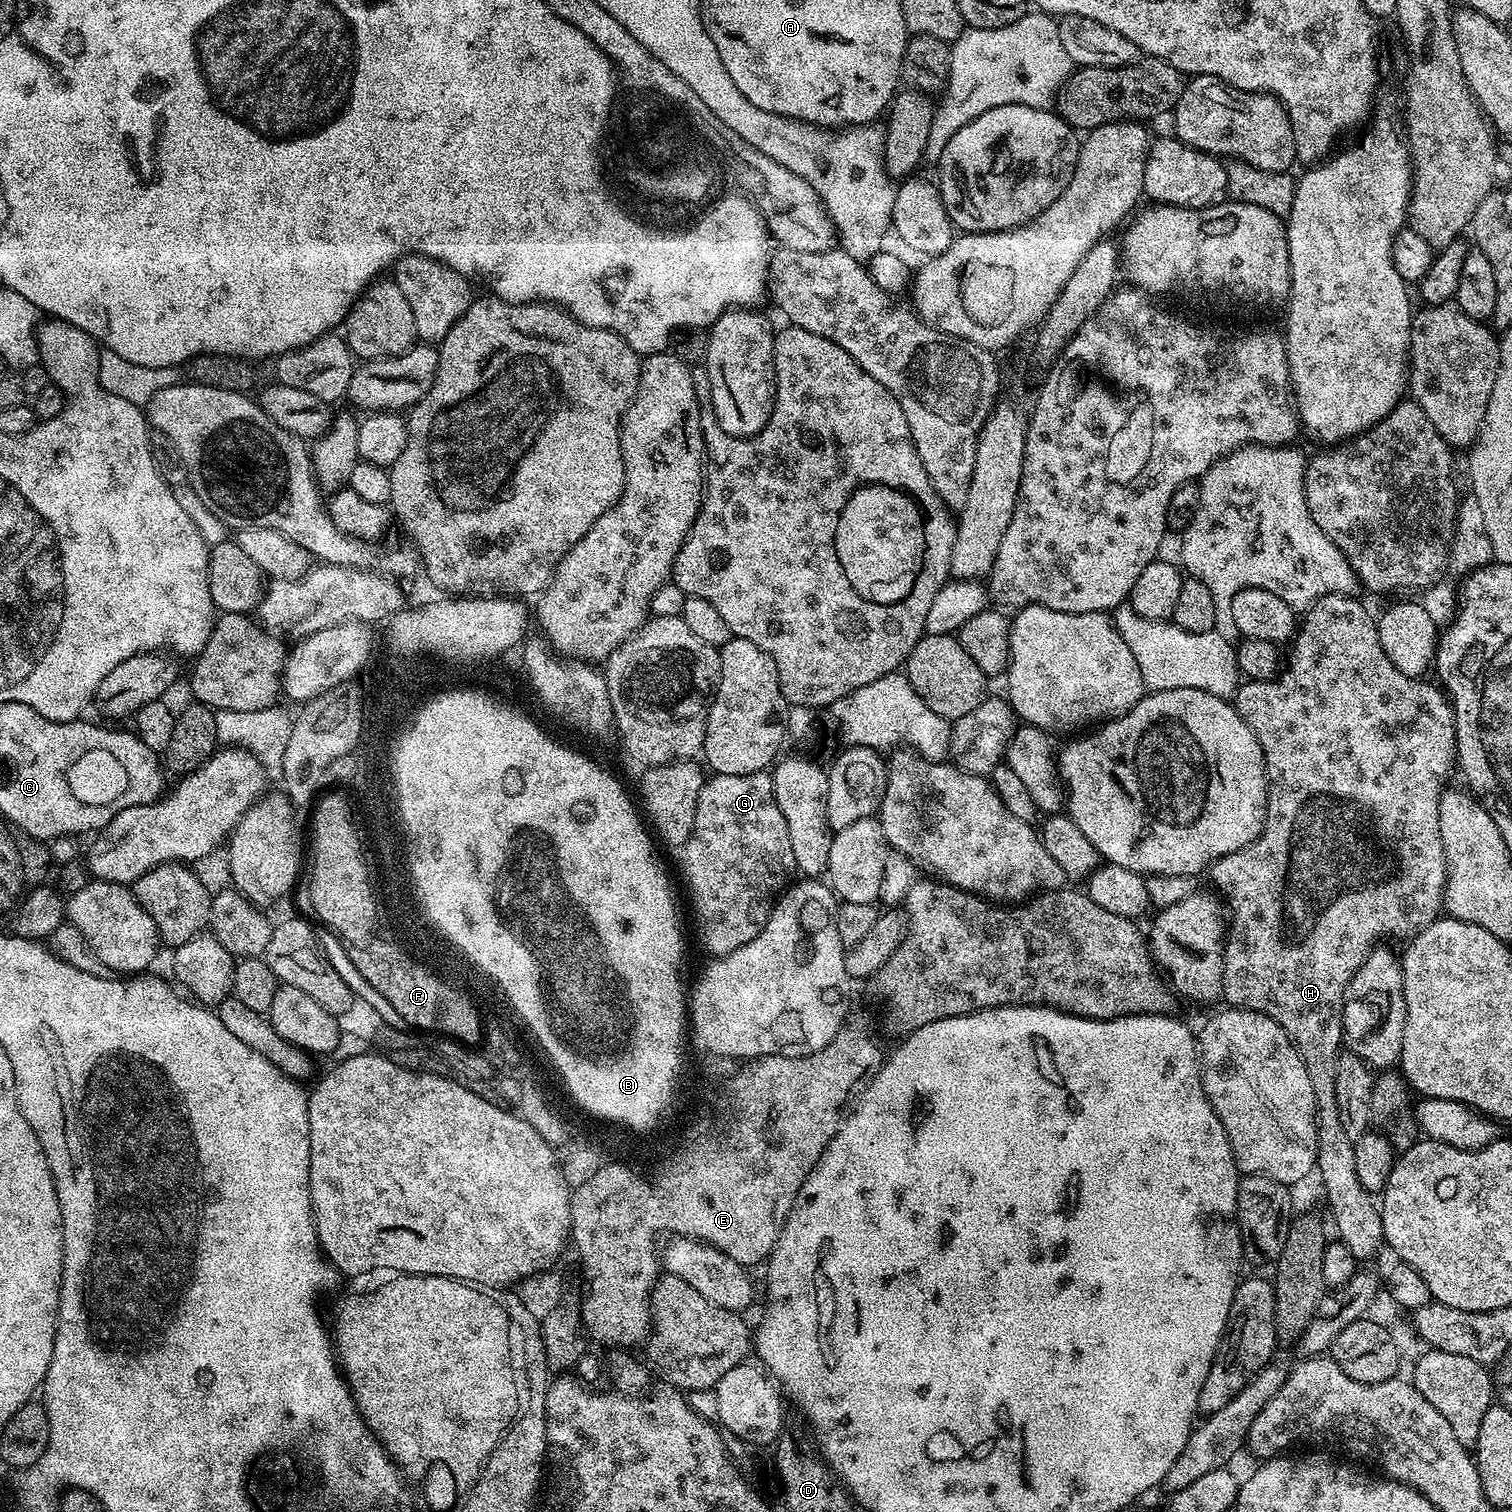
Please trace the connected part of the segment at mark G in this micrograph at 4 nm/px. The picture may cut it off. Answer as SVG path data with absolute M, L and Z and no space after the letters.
M767 771L709 775L698 794L692 837L682 852L684 880L696 907L705 950L719 958L758 938L774 901L789 887L796 872L790 830L778 810L771 775Z

